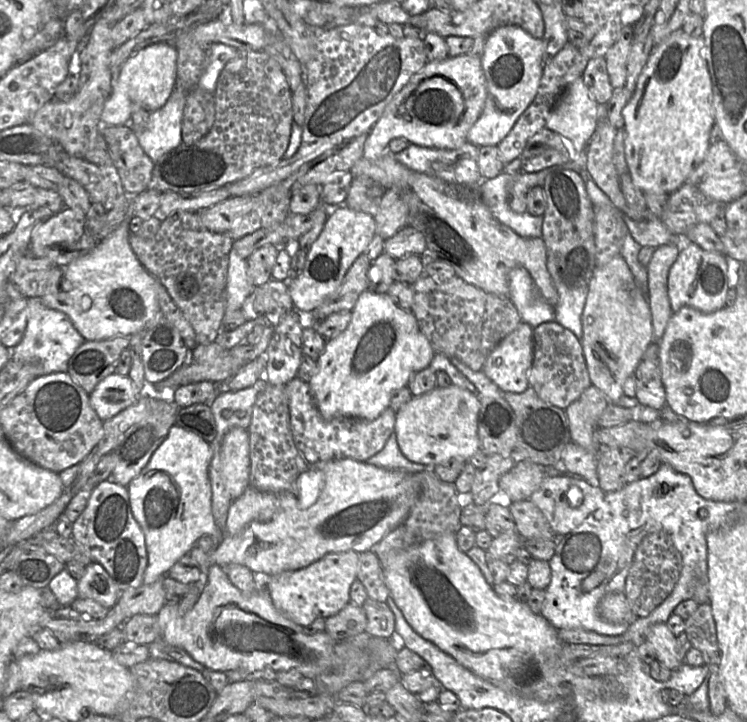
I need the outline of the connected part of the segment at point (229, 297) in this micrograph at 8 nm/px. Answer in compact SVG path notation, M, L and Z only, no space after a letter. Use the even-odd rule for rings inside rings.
M231 249L229 253L225 314L241 310L244 301L255 287L247 272L247 260L238 255L234 249Z

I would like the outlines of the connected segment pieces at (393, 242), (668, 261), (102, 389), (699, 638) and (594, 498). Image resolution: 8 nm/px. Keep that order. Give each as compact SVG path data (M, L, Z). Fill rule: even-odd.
M406 226L384 243L384 253L395 260L409 255L423 256L427 245L425 236L413 227Z
M675 243L661 245L655 249L647 266L647 296L652 314L653 342L661 341L672 309L668 298L668 274L679 255Z
M116 372L101 380L89 394L90 404L102 421L134 404L137 397L129 375Z
M709 603L698 609L685 620L685 631L691 646L698 649L709 667L717 666L721 654L717 641L716 624Z
M563 473L546 477L539 488L529 497L544 514L554 533L564 536L581 525L602 504L605 492L590 485L585 479Z

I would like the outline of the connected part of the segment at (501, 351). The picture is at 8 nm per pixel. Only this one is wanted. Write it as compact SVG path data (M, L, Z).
M521 322L488 355L482 371L502 392L522 393L528 387L528 373L533 362L533 327Z

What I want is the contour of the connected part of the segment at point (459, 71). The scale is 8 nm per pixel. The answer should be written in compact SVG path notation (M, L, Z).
M464 54L443 60L428 61L422 70L412 76L409 82L387 105L377 123L368 133L364 157L379 159L388 149L391 140L405 138L411 144L437 149L457 149L467 142L467 134L481 116L487 99L487 82L481 57Z

